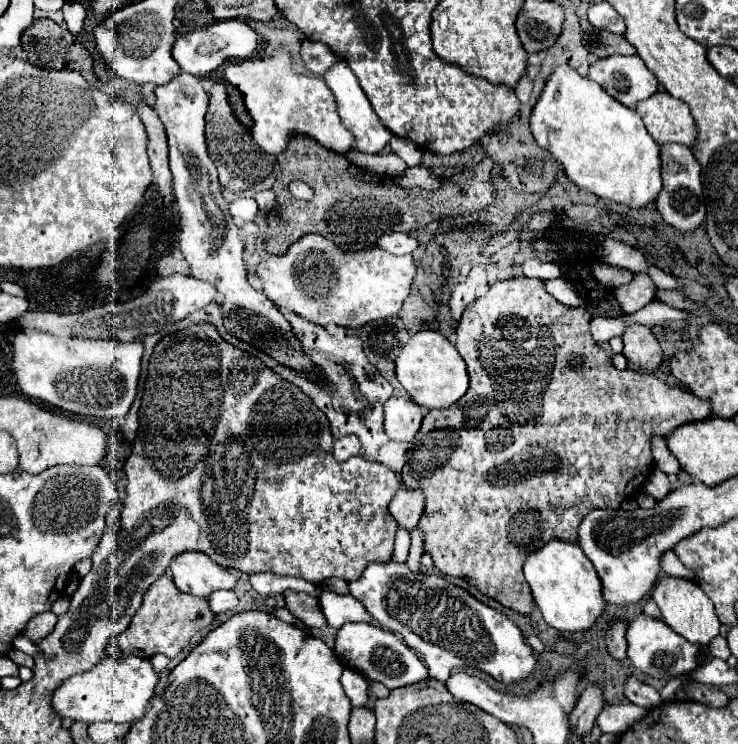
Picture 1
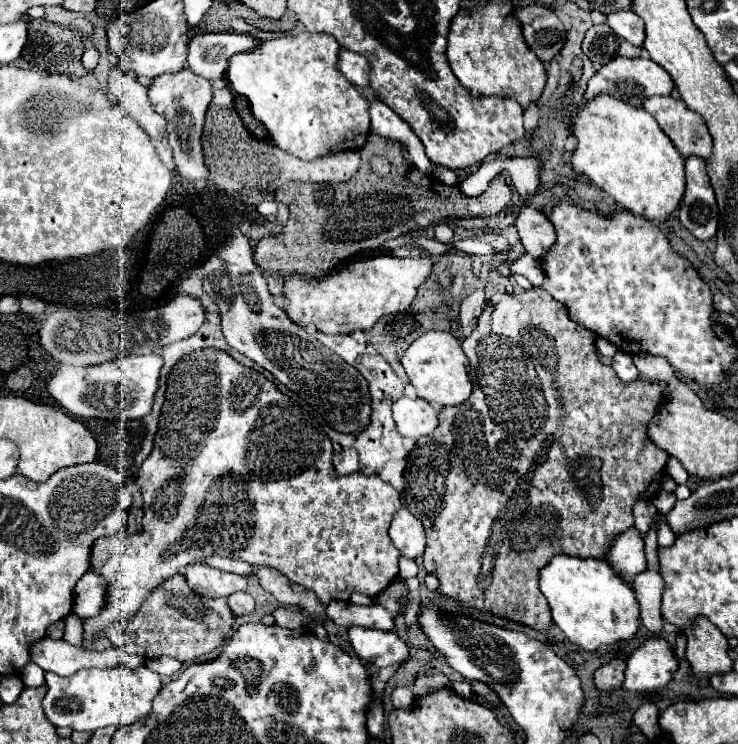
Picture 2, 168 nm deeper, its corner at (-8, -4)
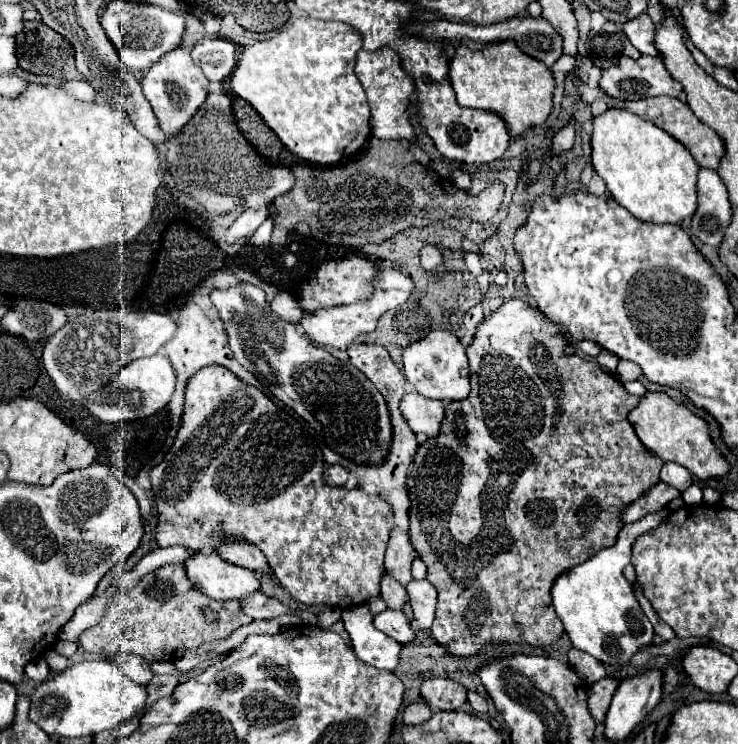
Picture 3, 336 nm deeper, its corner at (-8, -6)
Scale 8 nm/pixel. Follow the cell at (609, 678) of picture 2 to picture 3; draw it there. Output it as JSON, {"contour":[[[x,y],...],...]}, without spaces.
{"contour":[[[606,676],[606,678],[602,678],[602,680],[598,680],[598,682],[594,682],[594,684],[590,686],[588,710],[590,710],[590,716],[592,716],[592,720],[594,720],[596,724],[604,720],[604,716],[606,716],[606,712],[608,712],[608,706],[610,706],[610,702],[612,702],[612,696],[614,696],[618,684],[620,684],[618,680]]]}

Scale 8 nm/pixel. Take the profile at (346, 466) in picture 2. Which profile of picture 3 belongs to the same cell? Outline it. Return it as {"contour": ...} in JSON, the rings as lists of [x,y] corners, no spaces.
{"contour":[[[338,464],[326,466],[326,470],[324,470],[324,482],[328,486],[344,486],[346,480],[348,480],[348,472],[342,466],[338,466]]]}

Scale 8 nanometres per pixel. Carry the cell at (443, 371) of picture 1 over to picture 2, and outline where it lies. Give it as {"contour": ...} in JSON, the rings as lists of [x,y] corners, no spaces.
{"contour":[[[426,332],[420,336],[402,356],[402,366],[416,388],[418,396],[432,406],[458,406],[468,400],[472,392],[472,380],[468,374],[468,358],[460,348],[460,342],[448,332]]]}

